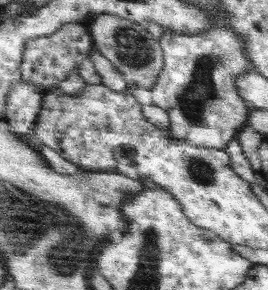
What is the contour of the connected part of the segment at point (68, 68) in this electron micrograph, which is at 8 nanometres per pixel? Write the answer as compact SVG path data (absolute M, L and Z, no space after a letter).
M71 22L64 24L56 34L29 40L24 53L23 78L28 82L35 82L46 92L59 88L73 70L79 70L83 60L94 49L89 31L88 25Z

